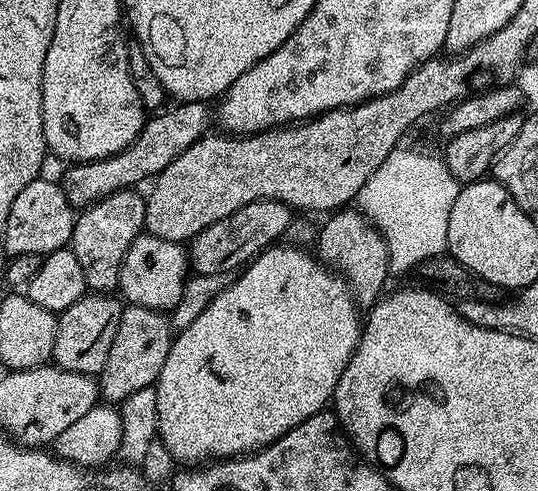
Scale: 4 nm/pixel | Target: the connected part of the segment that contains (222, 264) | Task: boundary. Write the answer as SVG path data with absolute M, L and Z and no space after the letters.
M255 200L251 204L243 204L243 208L231 212L231 216L223 216L223 220L211 224L191 239L187 246L188 265L198 274L240 271L261 251L288 235L290 219L289 206L279 200Z

